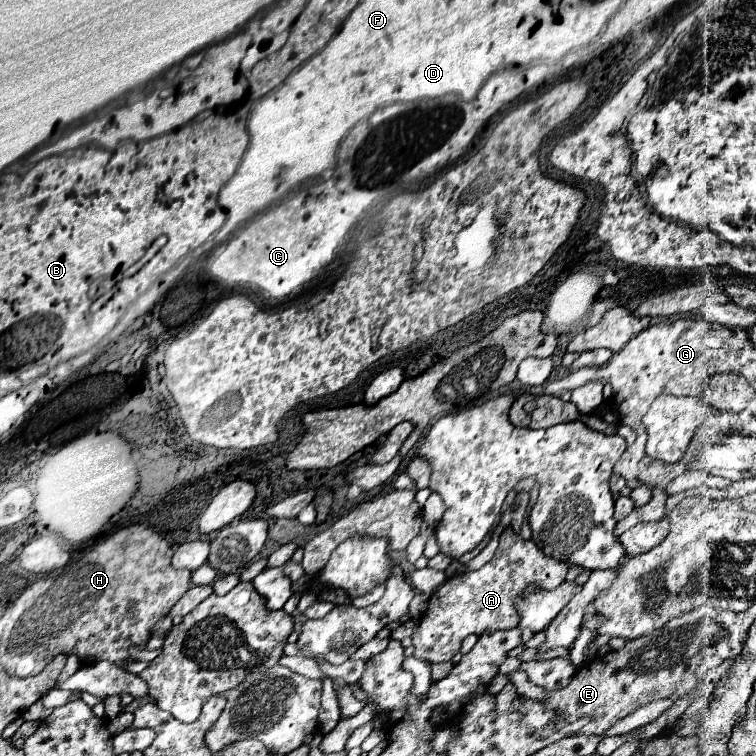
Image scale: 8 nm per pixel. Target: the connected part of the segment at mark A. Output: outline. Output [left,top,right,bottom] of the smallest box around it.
[413,528,567,662]

